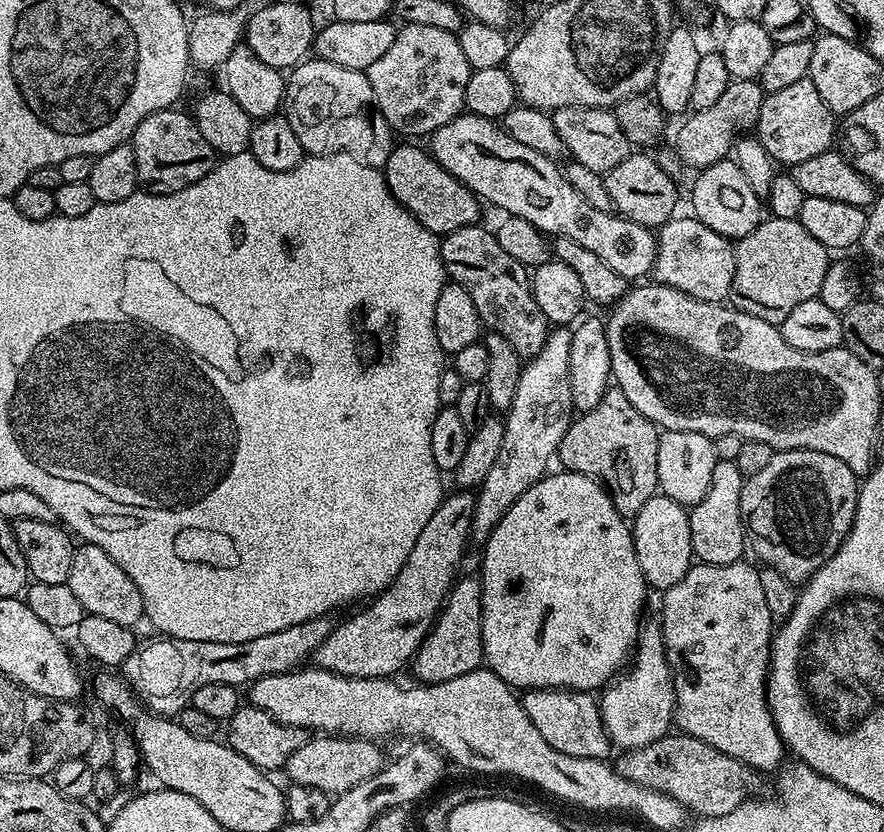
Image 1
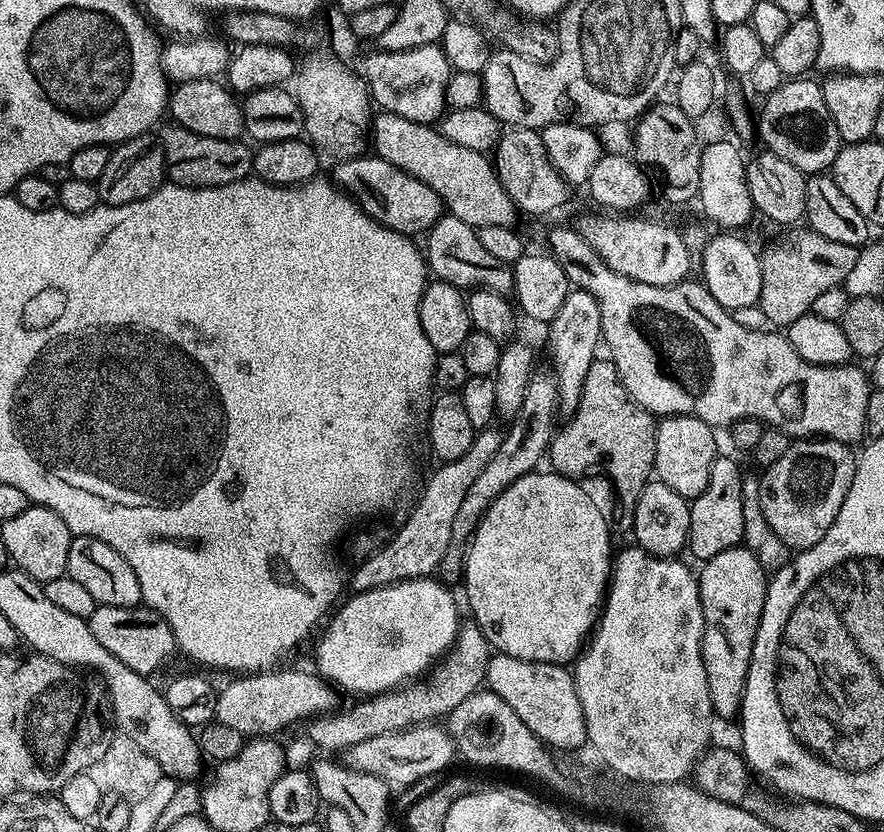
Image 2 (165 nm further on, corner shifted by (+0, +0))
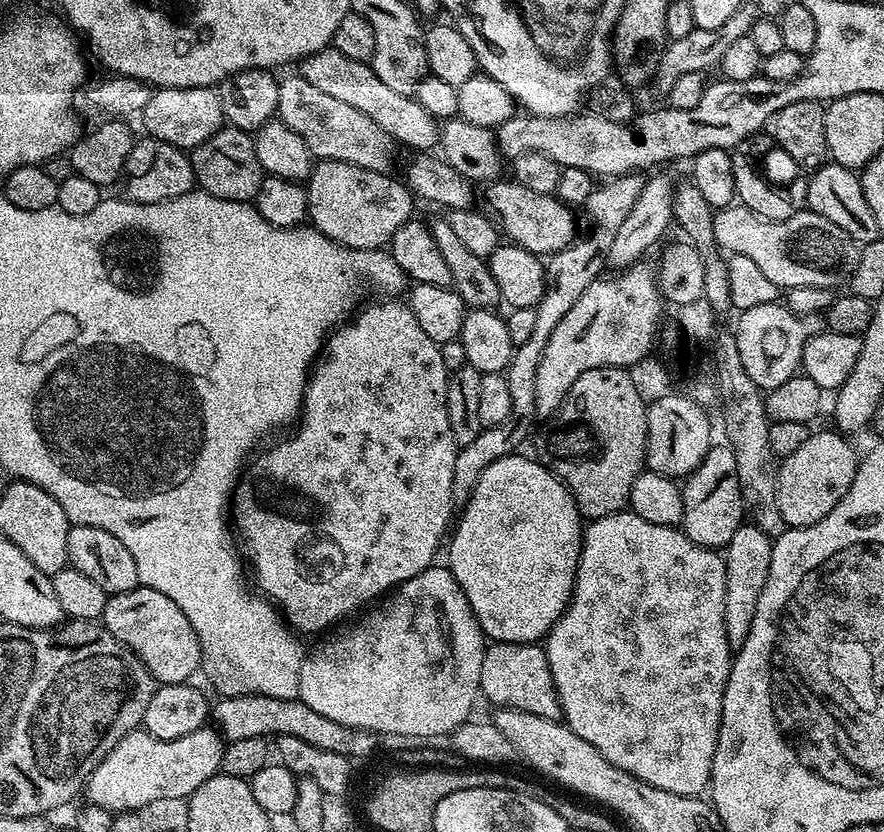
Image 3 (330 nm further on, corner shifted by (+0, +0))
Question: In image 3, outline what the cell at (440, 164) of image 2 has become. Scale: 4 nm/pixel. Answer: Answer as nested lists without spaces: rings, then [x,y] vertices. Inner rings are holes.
[[[298,74],[280,80],[276,116],[286,122],[286,126],[290,126],[290,130],[302,138],[302,142],[306,142],[317,161],[350,162],[354,166],[385,174],[393,171],[392,159],[396,156],[398,145],[390,138],[390,134],[386,134],[378,122],[366,118],[366,114],[354,110],[354,106],[325,94],[318,90],[318,86],[310,86],[310,82]]]

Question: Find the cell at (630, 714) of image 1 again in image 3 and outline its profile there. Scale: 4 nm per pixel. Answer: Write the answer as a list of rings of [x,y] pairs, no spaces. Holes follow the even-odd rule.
[[[630,510],[606,514],[591,521],[582,532],[572,601],[560,615],[560,621],[548,633],[546,651],[550,674],[560,699],[563,723],[574,730],[578,738],[586,738],[586,742],[590,742],[590,746],[594,746],[594,750],[606,758],[606,762],[650,786],[658,786],[658,790],[670,790],[670,794],[700,796],[703,788],[705,791],[709,787],[714,750],[718,746],[722,698],[734,659],[734,650],[726,638],[726,566],[719,551],[698,546],[698,542],[690,542],[679,527],[654,526],[654,522],[646,522],[646,518],[638,518],[638,514]]]

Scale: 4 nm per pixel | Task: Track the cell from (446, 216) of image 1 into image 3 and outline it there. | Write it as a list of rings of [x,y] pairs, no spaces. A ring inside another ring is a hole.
[[[321,160],[313,163],[306,187],[308,189],[308,220],[311,227],[319,230],[326,238],[338,242],[347,248],[367,248],[380,250],[391,241],[392,235],[407,220],[413,219],[412,203],[414,197],[408,185],[395,180],[395,175],[366,170],[362,166],[354,166],[350,162],[337,160]]]

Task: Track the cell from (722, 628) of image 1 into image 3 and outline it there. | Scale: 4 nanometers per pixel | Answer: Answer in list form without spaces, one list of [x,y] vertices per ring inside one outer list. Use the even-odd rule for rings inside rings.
[[[745,522],[738,530],[734,530],[734,538],[730,538],[728,547],[723,549],[722,555],[726,566],[726,638],[733,650],[741,648],[750,634],[754,610],[758,610],[758,597],[762,594],[762,586],[766,586],[766,574],[770,574],[772,542],[773,537],[763,533],[758,526]]]

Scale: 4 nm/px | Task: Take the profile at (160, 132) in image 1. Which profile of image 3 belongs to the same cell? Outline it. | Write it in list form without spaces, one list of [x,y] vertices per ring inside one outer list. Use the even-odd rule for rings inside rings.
[[[225,126],[218,129],[206,142],[191,149],[190,159],[197,185],[219,200],[251,201],[258,194],[258,186],[262,186],[266,175],[258,162],[255,139],[241,128]]]

